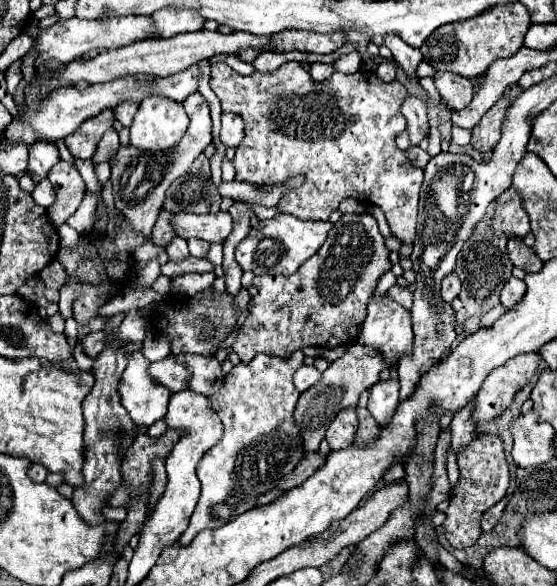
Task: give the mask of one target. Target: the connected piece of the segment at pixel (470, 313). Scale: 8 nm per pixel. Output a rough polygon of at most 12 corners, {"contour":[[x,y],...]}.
{"contour":[[493,203],[461,249],[455,273],[465,335],[499,303],[513,265],[491,233]]}

